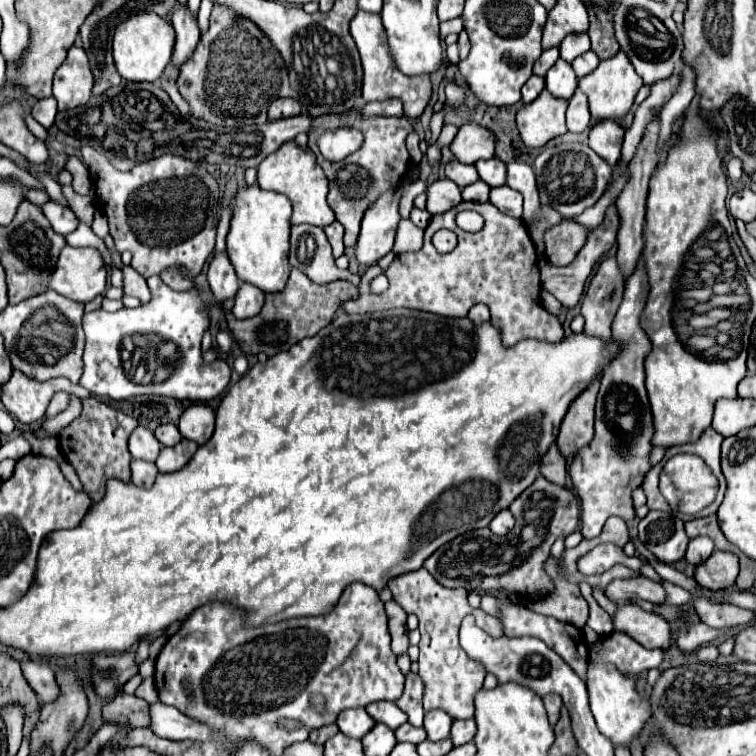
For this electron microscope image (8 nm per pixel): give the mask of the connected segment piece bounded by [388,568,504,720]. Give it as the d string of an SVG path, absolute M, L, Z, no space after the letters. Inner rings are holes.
M424 568L400 574L398 578L392 578L388 582L388 588L392 590L394 600L408 612L416 614L420 620L420 670L418 676L424 682L424 710L442 708L446 710L454 720L456 718L472 718L474 716L474 694L482 688L486 670L470 660L466 652L458 644L458 628L464 616L472 614L478 620L478 626L486 630L490 636L498 638L504 636L502 622L484 610L476 610L468 604L468 592L464 588L442 588L432 574L428 574Z

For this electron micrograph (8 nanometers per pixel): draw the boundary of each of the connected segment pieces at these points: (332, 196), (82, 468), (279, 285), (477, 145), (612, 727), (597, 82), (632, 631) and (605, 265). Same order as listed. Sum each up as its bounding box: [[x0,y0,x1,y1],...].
[[308,112,412,246],[58,398,138,502],[226,186,292,320],[450,122,496,164],[588,664,650,748],[578,50,644,120],[610,602,672,650],[582,256,624,340]]

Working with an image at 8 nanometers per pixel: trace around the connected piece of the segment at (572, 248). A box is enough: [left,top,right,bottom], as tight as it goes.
[544,220,586,266]

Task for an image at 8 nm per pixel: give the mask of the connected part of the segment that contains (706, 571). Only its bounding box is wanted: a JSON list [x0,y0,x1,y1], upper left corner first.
[694,550,738,590]

